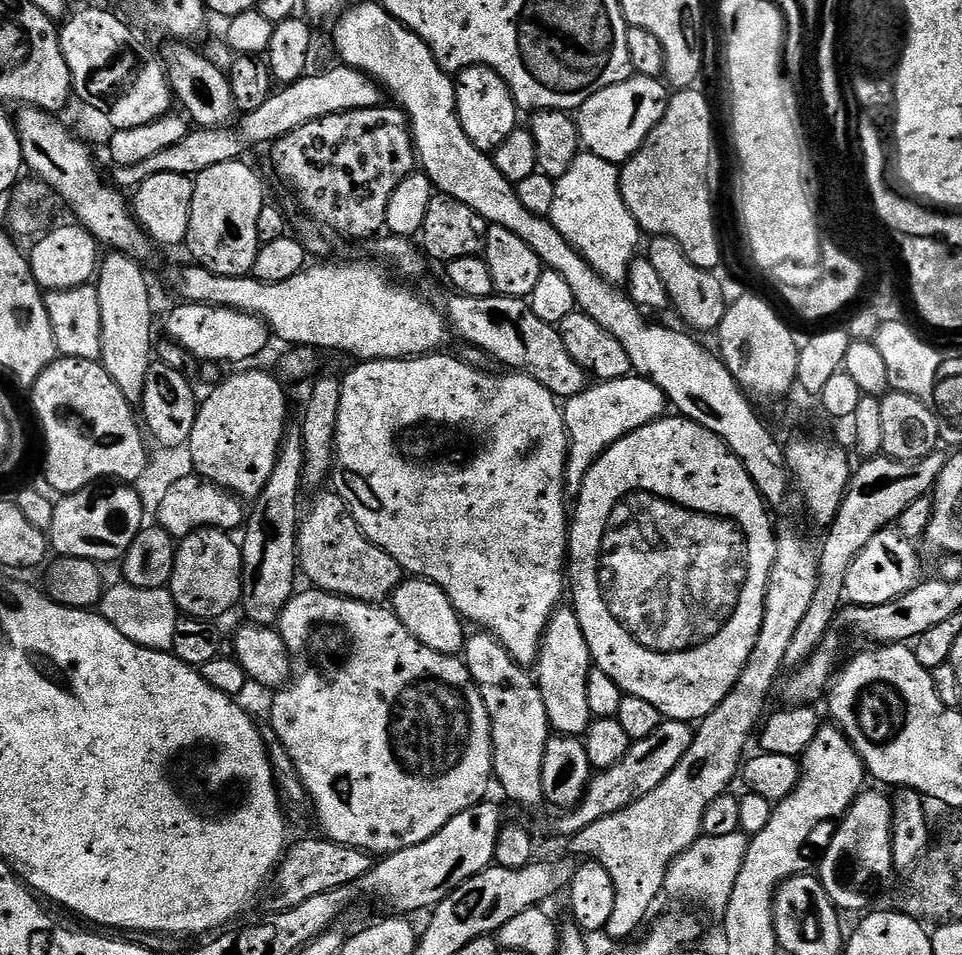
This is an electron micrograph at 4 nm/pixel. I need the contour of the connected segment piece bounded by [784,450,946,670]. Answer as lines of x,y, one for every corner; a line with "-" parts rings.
937,450
926,458
917,460
892,460
889,456
881,454
865,459
864,465
853,471
836,521
827,529
828,537
825,538
824,545
818,548
820,577
816,579
810,610
806,610
798,630
794,630
790,646
786,649
784,662
789,669
799,668
829,635
828,627
831,626
832,620
834,624
838,609
845,599
846,574
854,558
858,558
858,554
866,546
866,542
870,542
870,538
874,538
874,534
884,528
895,525
902,510
906,510
910,502
918,502
918,498
929,495
935,489
936,480
942,474
946,463
945,453
942,452

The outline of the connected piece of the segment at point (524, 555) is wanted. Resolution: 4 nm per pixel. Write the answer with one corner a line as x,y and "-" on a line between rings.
444,355
414,356
407,360
366,360
357,363
357,368
348,377
343,377
330,484
336,495
346,502
367,540
386,550
386,554
390,554
390,558
394,558
394,562
398,562
409,577
437,584
446,598
450,598
456,613
469,625
476,624
472,626
489,632
518,663
532,666
540,657
544,630
557,608
561,607
563,600
560,599
566,596
570,512
567,507
564,509
564,468
568,465
568,431
564,425
564,413
557,397
527,374
491,376
488,372
479,372
452,356

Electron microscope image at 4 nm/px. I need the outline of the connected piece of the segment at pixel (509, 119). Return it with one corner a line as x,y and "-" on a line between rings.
481,64
473,68
464,68
455,77
457,114
462,128
470,142
480,152
495,153
506,138
518,127
518,109
512,91
506,86
503,78
494,70
483,68

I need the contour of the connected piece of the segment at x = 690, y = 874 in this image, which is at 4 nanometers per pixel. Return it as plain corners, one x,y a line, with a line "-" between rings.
742,831
721,836
701,835
681,856
674,858
664,879
665,889
673,888
678,899
693,900
694,903
701,904
710,915
716,918
723,917
730,902
730,894
734,894
734,882
738,882
738,870
742,870
742,862
748,853
748,842
749,837

